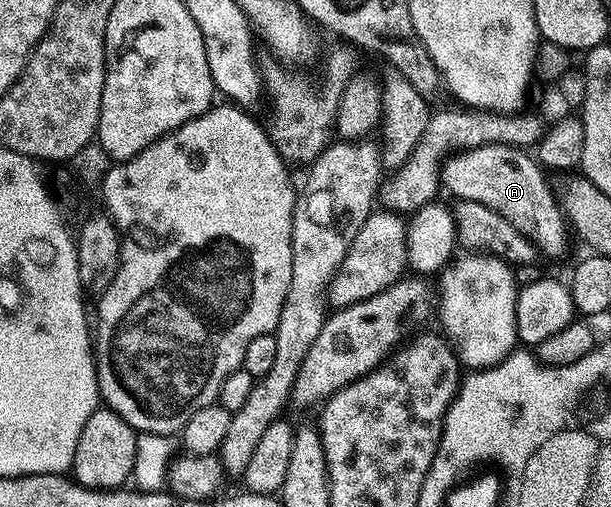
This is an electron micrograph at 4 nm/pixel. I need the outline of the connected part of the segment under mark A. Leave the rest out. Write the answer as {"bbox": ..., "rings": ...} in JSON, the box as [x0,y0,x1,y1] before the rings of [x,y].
{"bbox":[441,146,571,258],"rings":[[[480,146],[474,150],[462,150],[450,157],[441,170],[441,184],[450,190],[457,200],[475,200],[503,216],[507,224],[511,224],[520,234],[527,236],[527,240],[537,247],[538,255],[549,258],[561,258],[569,246],[571,230],[565,216],[561,212],[561,205],[557,203],[554,187],[545,180],[545,173],[532,157],[529,158],[524,149],[515,146]]]}

